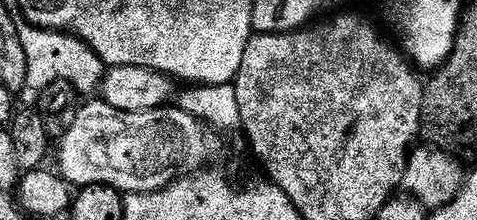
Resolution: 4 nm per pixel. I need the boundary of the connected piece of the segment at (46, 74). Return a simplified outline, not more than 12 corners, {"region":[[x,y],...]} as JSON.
{"region":[[19,23],[27,87],[100,90],[101,57],[82,39]]}

